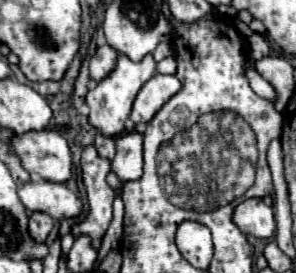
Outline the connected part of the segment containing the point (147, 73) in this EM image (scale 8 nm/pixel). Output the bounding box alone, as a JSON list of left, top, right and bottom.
[86,54,156,138]

